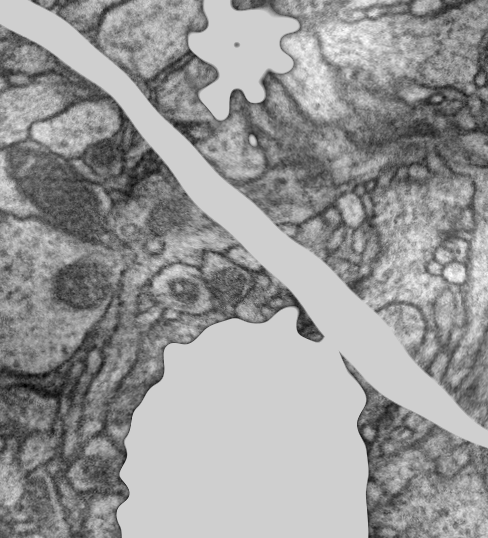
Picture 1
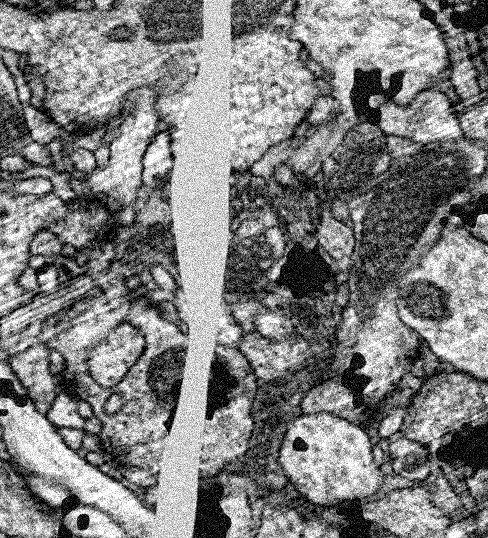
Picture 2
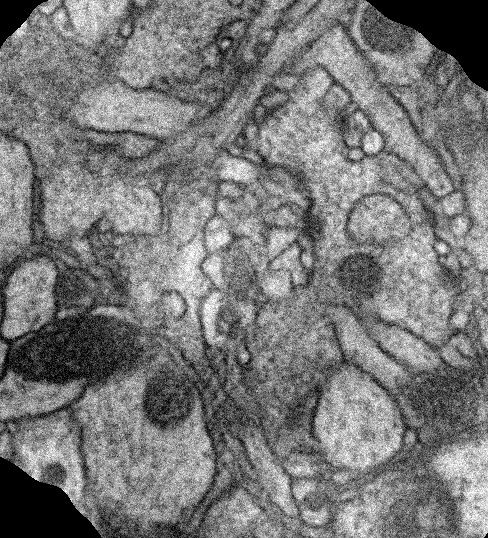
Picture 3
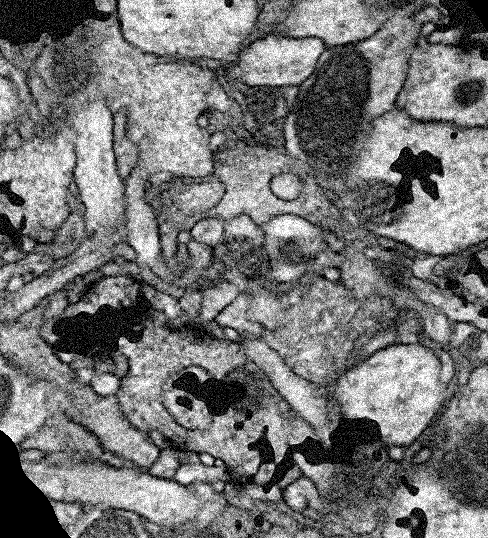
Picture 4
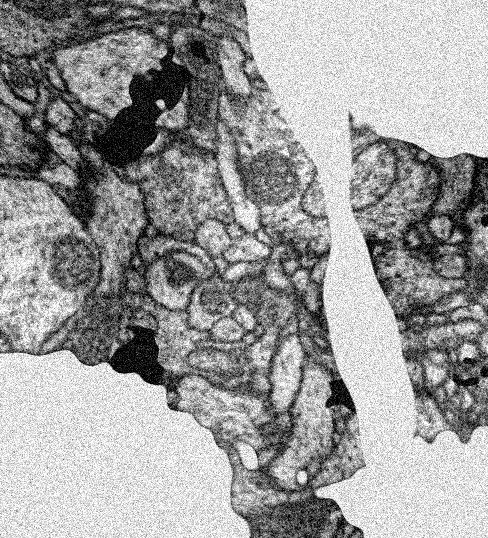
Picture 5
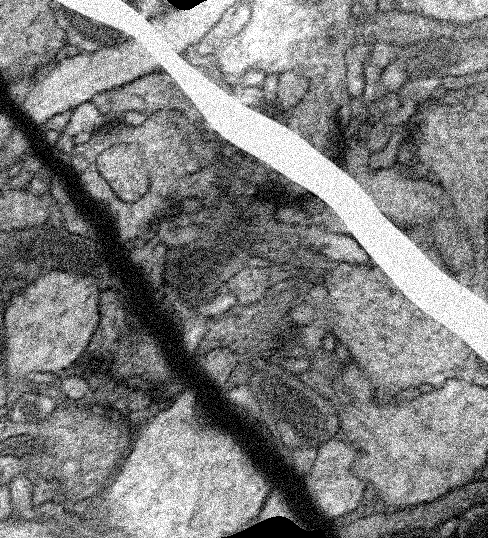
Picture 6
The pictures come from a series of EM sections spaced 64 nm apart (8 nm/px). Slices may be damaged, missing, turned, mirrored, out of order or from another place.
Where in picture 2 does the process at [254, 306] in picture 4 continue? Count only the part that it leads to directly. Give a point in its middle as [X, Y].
[274, 327]

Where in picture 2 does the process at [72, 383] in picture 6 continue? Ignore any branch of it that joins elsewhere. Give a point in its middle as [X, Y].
[389, 423]

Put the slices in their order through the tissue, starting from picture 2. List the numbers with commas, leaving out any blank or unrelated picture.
2, 6, 5, 4, 3, 1

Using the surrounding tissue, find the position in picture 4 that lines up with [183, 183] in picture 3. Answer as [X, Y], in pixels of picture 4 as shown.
[161, 200]

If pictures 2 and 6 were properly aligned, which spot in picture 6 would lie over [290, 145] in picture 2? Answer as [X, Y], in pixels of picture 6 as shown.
[329, 332]

